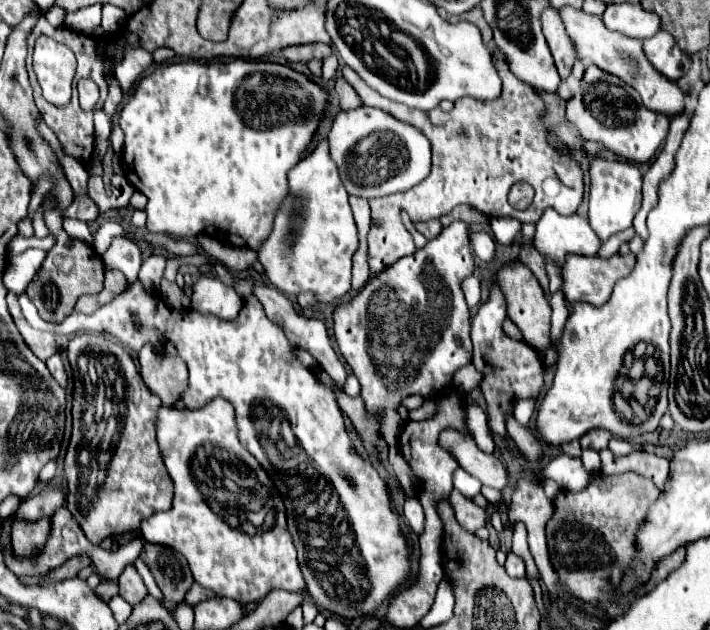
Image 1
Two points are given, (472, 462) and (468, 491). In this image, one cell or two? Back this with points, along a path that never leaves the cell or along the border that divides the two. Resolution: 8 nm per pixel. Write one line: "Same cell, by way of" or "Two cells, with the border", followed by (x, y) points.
Two cells, with the border (460, 468), (470, 473), (470, 475), (476, 477), (477, 480), (480, 480), (483, 486)

